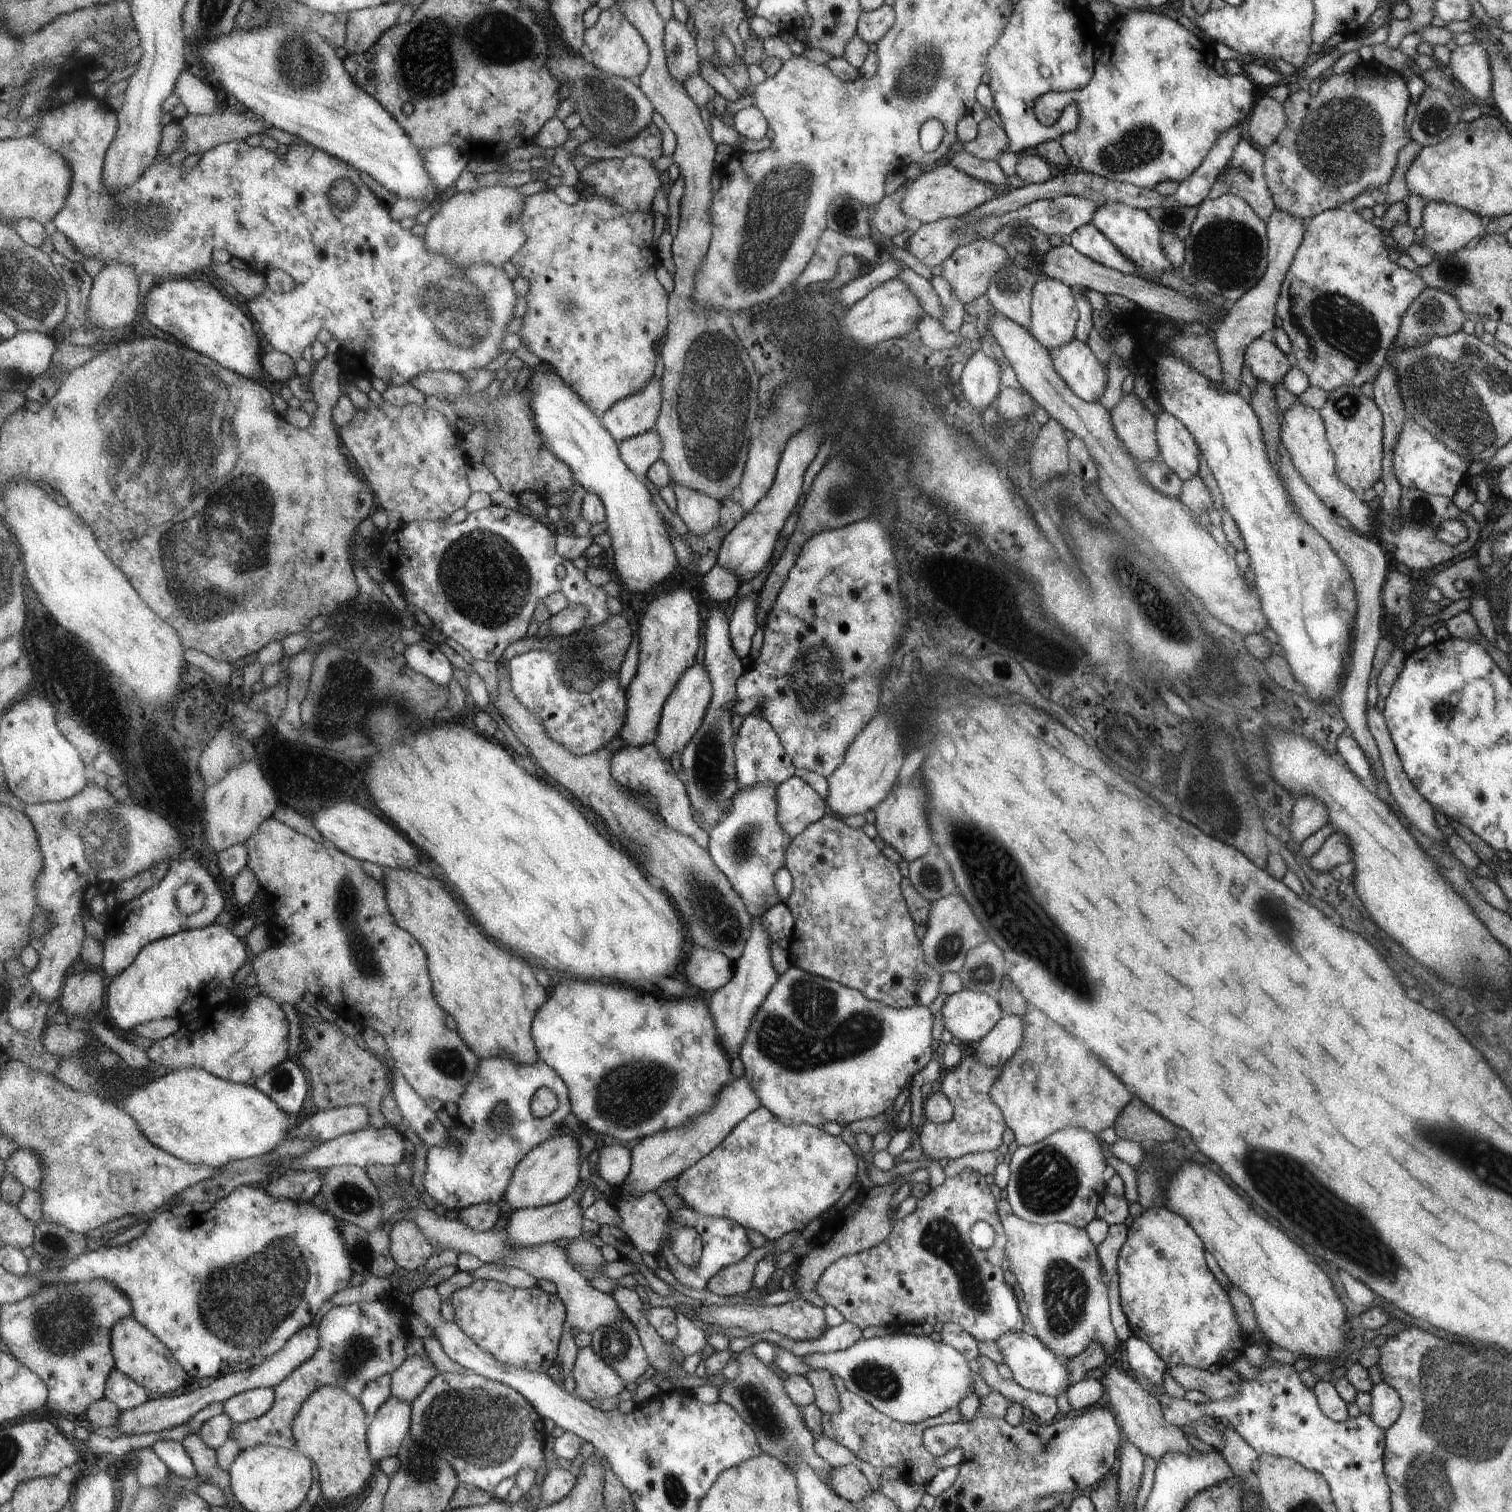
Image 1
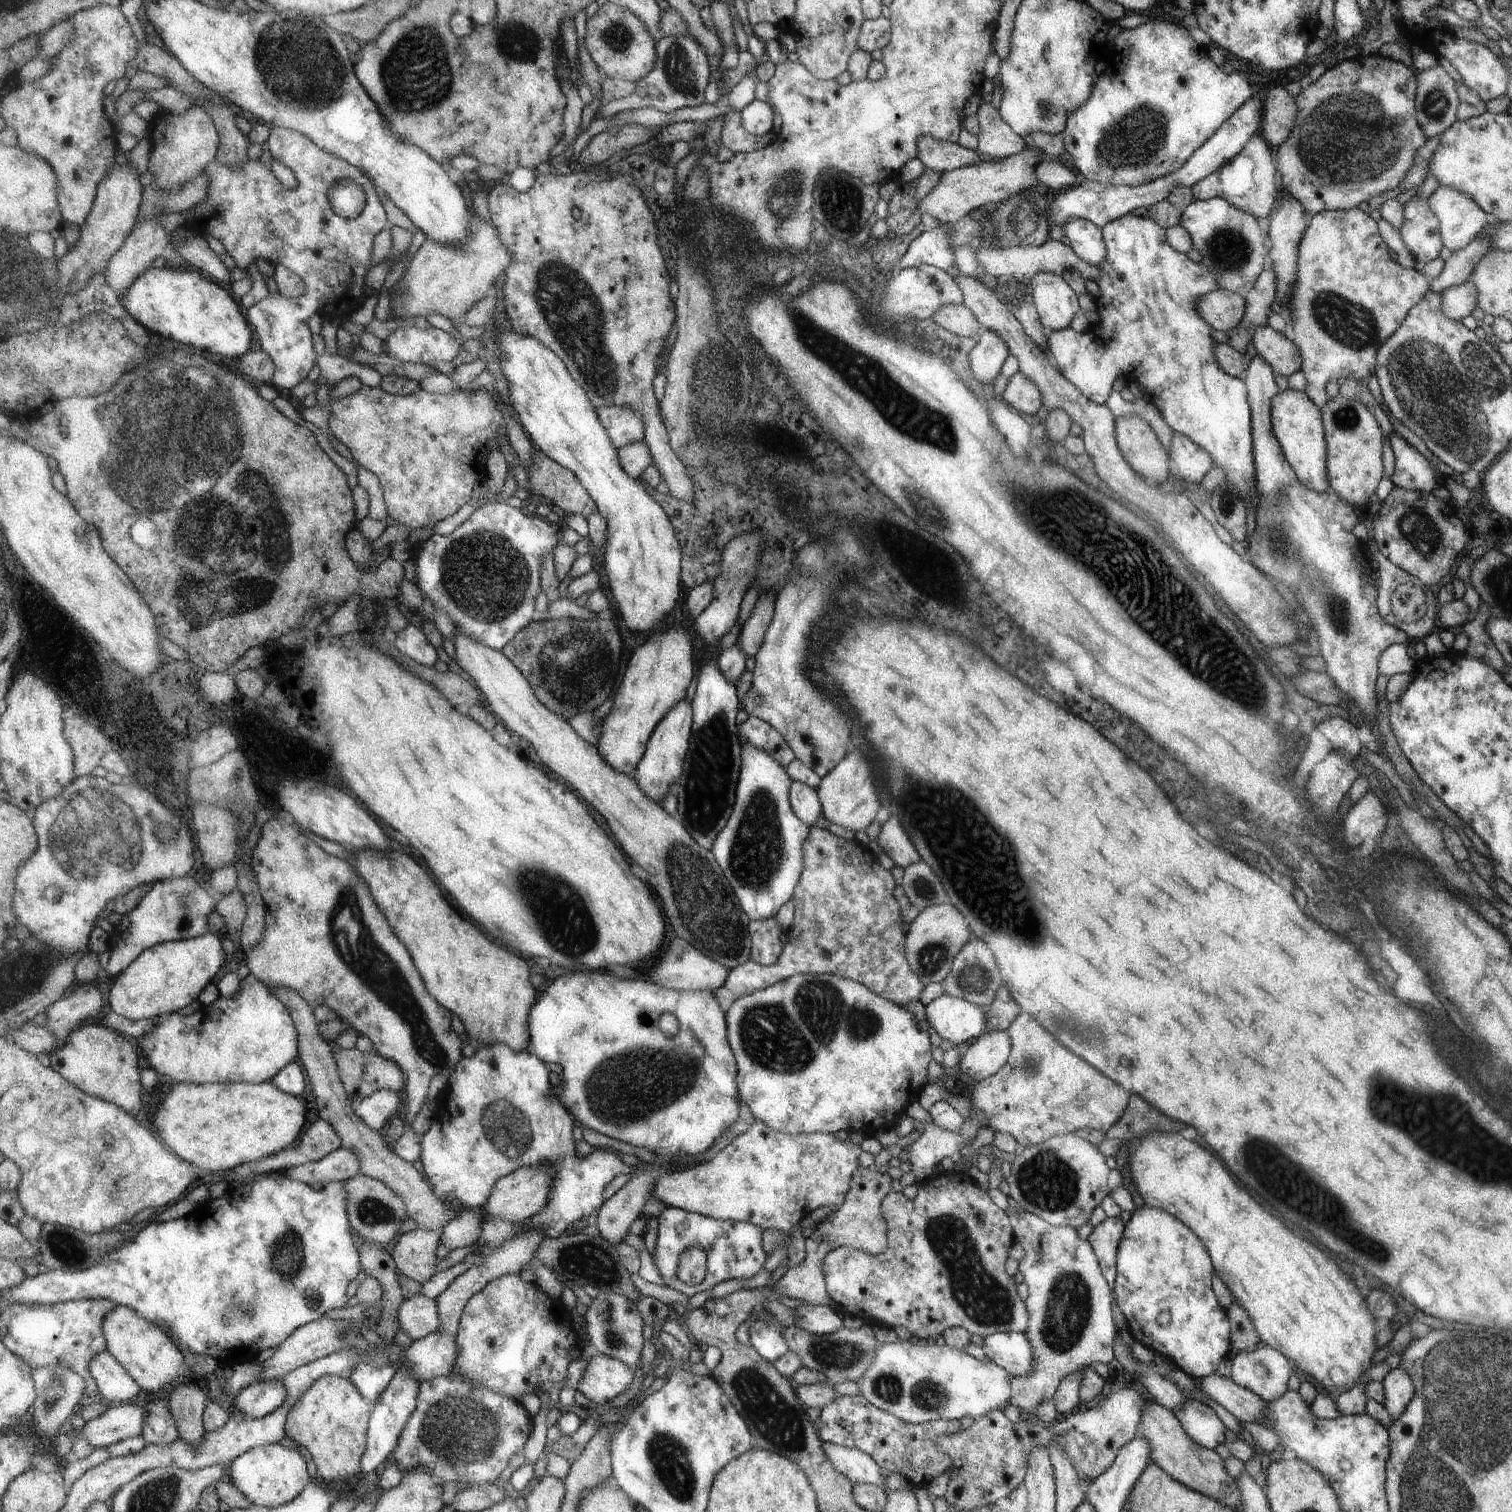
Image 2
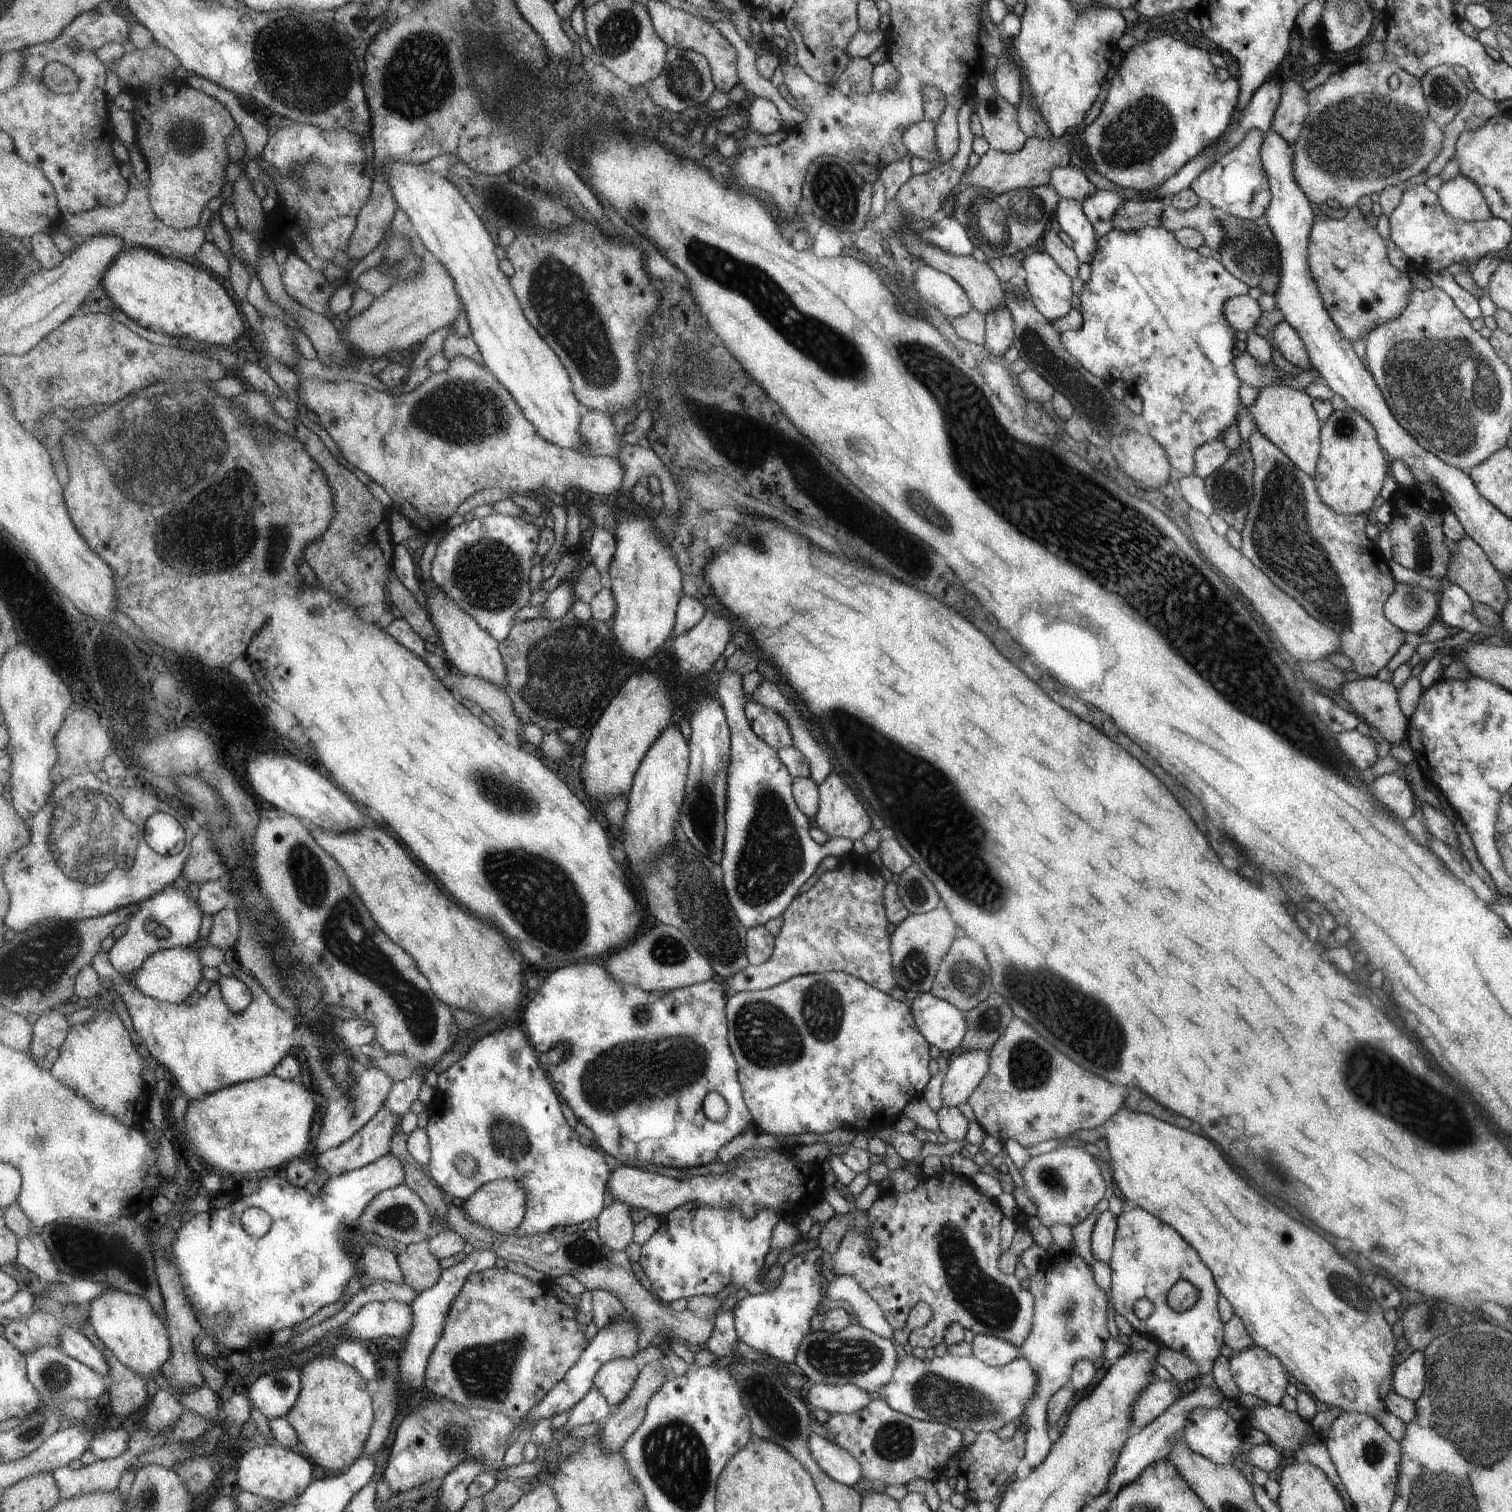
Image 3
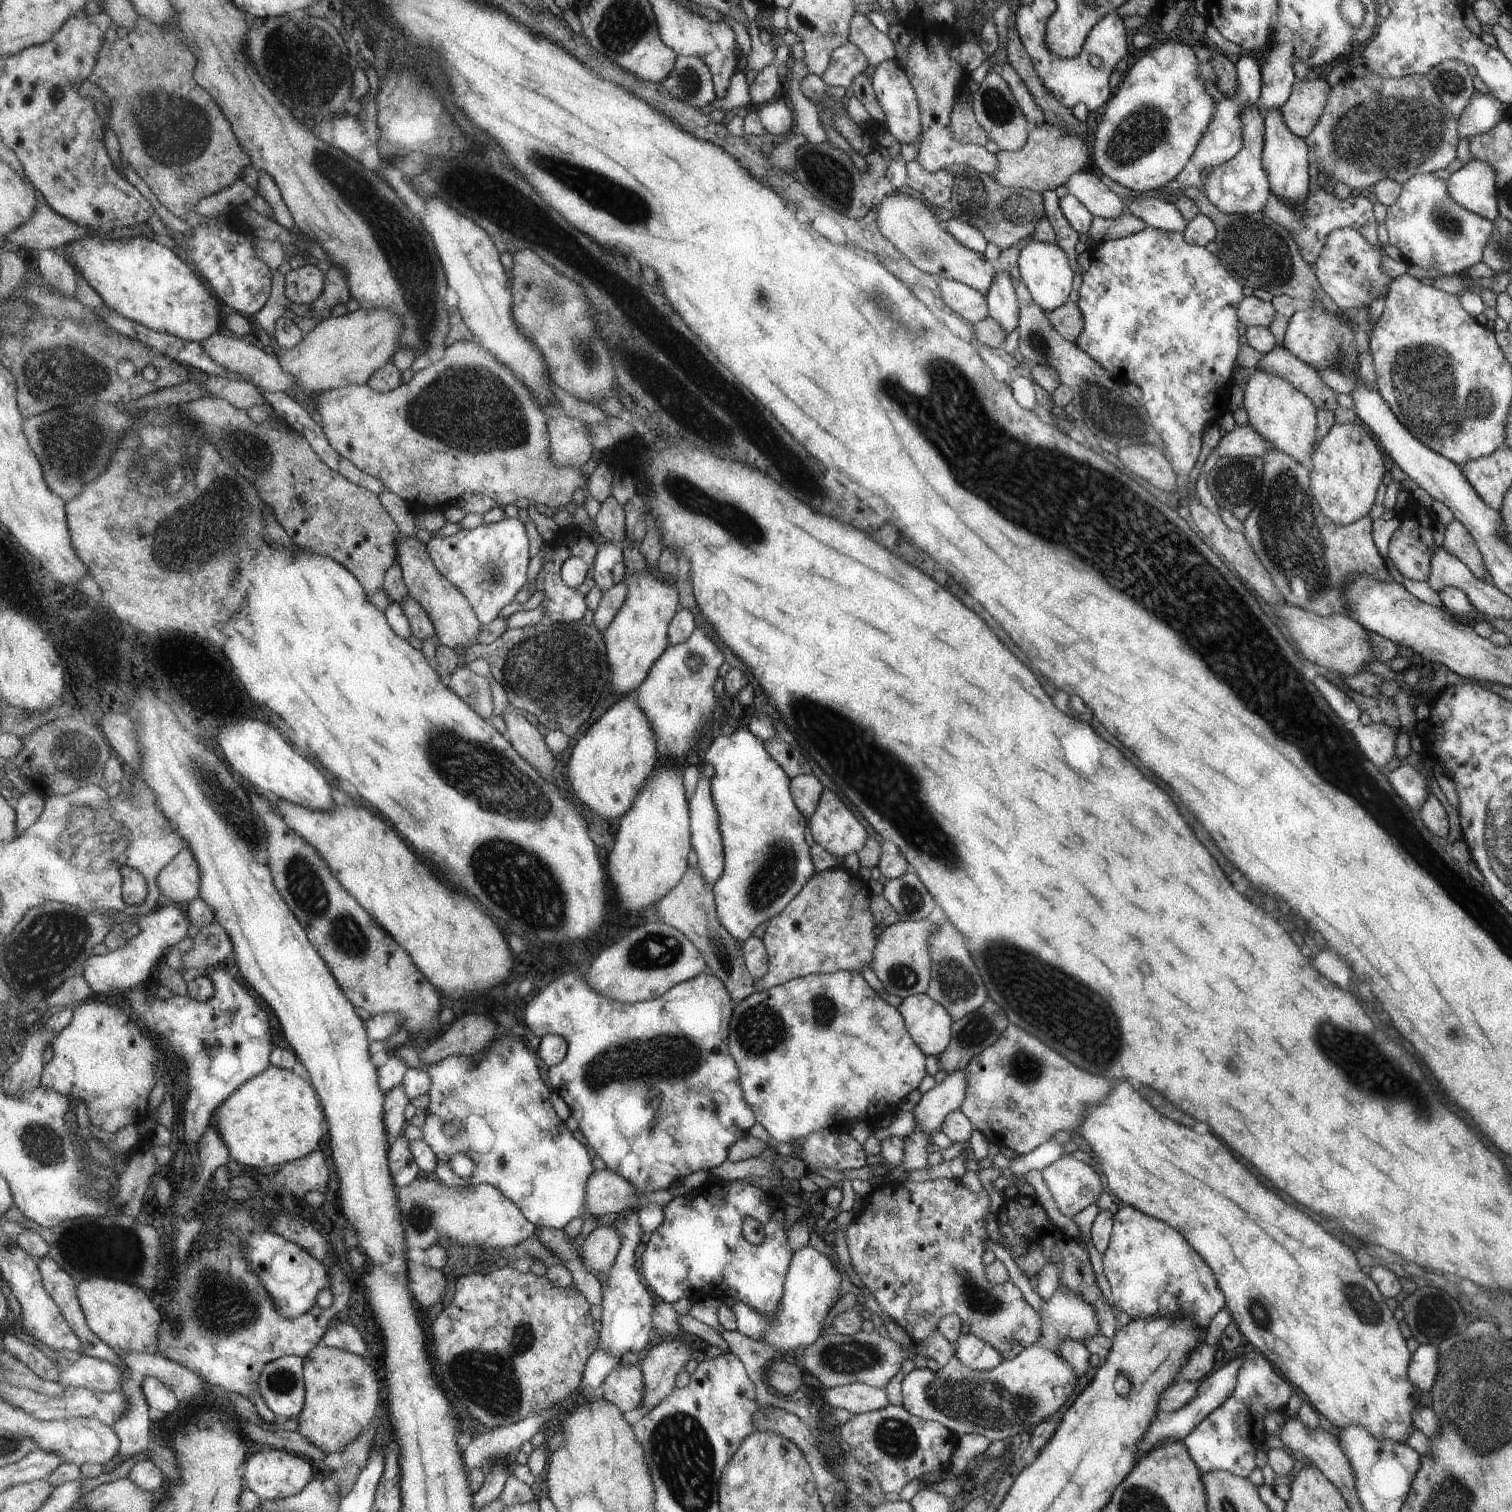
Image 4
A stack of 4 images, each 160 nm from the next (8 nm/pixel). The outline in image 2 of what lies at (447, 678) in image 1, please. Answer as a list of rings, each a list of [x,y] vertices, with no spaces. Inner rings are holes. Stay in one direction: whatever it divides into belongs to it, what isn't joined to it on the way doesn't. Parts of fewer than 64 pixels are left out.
[[[407,624],[399,631],[393,646],[399,649],[404,655],[415,659],[419,664],[426,667],[435,666],[439,660],[436,646],[430,641],[430,638],[423,632],[422,628],[417,628]]]

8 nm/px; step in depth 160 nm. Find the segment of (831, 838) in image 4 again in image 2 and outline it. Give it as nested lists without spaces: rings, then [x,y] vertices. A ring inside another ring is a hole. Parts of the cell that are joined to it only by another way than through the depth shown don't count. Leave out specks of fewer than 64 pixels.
[[[854,748],[839,761],[834,769],[820,778],[815,789],[822,805],[823,816],[829,822],[853,832],[864,830],[872,823],[873,816],[877,814],[877,810],[881,809],[877,801],[878,792],[875,792],[876,789],[869,773],[869,767],[865,764],[863,756],[859,754],[857,748]]]

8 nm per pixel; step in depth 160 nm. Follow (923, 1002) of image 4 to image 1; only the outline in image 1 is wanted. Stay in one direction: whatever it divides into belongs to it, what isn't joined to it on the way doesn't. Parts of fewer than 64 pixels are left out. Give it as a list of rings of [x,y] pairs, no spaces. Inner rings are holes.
[[[967,989],[950,994],[940,1011],[951,1036],[965,1042],[985,1037],[1003,1015],[994,996]]]

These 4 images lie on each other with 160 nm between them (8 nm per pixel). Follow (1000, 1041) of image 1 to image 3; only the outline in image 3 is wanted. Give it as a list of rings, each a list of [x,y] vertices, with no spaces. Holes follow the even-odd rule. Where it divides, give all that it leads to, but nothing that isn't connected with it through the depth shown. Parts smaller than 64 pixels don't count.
[[[975,1049],[957,1055],[949,1055],[947,1069],[944,1072],[939,1094],[942,1096],[941,1107],[958,1107],[966,1102],[970,1094],[974,1092],[983,1076],[989,1072],[989,1051]]]

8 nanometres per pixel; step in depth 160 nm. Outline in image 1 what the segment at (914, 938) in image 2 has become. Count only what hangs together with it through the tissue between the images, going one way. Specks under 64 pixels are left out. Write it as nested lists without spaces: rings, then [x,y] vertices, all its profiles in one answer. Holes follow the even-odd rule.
[[[958,892],[951,893],[939,900],[933,901],[929,909],[926,927],[919,939],[922,948],[922,958],[939,974],[943,972],[958,972],[969,950],[986,940],[986,932],[976,918],[970,906]]]

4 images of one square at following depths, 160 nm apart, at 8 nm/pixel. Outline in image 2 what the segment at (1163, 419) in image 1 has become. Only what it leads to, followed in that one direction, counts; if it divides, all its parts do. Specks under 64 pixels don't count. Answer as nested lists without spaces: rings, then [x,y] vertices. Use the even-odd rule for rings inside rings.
[[[1175,432],[1171,438],[1168,458],[1171,459],[1174,476],[1185,483],[1200,483],[1205,473],[1214,466],[1206,450],[1185,435]]]

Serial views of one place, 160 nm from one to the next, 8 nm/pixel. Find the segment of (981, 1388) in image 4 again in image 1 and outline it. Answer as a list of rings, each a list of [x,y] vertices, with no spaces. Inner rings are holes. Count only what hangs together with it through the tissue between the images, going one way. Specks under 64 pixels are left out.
[[[893,1332],[882,1337],[860,1338],[842,1351],[803,1355],[801,1362],[809,1369],[825,1369],[839,1376],[847,1391],[858,1394],[859,1398],[865,1399],[875,1410],[900,1423],[918,1423],[927,1417],[940,1415],[947,1409],[956,1407],[963,1396],[973,1392],[973,1363],[955,1350],[955,1347],[918,1334]]]

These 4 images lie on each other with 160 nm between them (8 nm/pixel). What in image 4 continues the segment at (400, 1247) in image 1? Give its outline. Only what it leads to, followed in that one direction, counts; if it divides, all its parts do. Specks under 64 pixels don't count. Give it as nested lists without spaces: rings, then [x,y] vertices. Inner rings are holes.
[[[409,1261],[408,1266],[414,1298],[426,1309],[434,1307],[445,1296],[448,1286],[445,1274],[441,1269],[414,1261]]]

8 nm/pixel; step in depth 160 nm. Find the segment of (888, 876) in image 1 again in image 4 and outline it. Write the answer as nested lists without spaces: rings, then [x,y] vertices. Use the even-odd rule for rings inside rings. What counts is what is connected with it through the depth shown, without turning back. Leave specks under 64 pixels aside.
[[[841,866],[815,870],[813,876],[799,889],[797,896],[781,913],[777,913],[766,923],[760,939],[768,956],[768,971],[754,982],[755,990],[762,991],[809,973],[832,973],[840,970],[861,973],[864,964],[870,968],[877,937],[873,935],[873,927],[876,925],[873,912],[865,912],[867,904],[870,904],[869,890],[861,878],[849,876],[849,872],[845,872],[845,868]]]

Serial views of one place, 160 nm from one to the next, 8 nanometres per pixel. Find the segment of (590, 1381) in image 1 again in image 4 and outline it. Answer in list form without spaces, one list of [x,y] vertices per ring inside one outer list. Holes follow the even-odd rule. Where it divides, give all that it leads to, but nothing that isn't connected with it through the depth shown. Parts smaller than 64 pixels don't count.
[[[620,1364],[608,1374],[602,1389],[603,1397],[614,1402],[623,1412],[639,1409],[646,1393],[643,1371],[634,1365]]]

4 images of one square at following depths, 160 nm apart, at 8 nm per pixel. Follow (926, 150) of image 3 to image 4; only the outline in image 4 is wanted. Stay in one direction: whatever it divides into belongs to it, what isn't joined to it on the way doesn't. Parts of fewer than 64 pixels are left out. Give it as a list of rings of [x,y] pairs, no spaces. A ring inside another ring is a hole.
[[[894,59],[883,61],[874,68],[870,78],[877,102],[885,115],[885,130],[893,138],[902,142],[913,142],[921,136],[922,127],[920,126],[920,112],[918,102],[912,84],[908,82],[907,76]]]

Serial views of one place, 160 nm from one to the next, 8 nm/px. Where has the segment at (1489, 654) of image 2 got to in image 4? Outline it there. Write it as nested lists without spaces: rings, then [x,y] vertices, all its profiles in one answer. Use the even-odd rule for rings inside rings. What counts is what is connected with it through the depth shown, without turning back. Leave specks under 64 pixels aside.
[[[1451,520],[1444,530],[1443,548],[1456,556],[1473,573],[1473,576],[1483,579],[1484,564],[1476,544],[1469,531],[1458,520]]]

